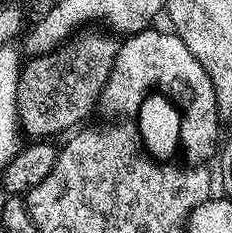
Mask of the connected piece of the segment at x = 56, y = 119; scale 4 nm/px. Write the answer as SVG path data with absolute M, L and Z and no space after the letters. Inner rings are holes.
M96 28L79 29L54 51L50 51L46 55L31 57L21 67L19 84L16 88L16 108L18 109L18 125L25 137L27 134L27 139L50 140L55 137L53 134L63 133L62 135L65 135L67 132L81 127L89 119L86 117L93 112L98 98L100 102L105 95L110 73L116 64L120 42L113 33L101 34L100 31L92 29Z

